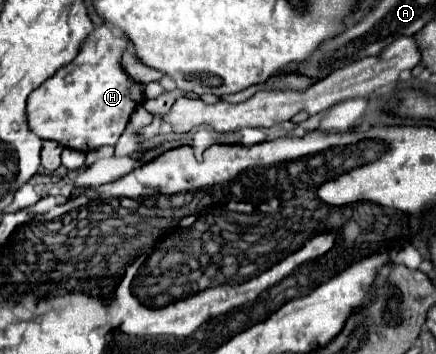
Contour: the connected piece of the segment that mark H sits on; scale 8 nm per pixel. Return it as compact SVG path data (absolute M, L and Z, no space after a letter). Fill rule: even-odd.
M103 24L101 28L95 28L79 48L79 54L53 78L43 82L27 100L27 118L29 128L43 140L55 140L67 148L89 152L101 146L115 146L119 136L123 134L131 112L143 102L141 84L133 82L123 70L121 70L121 54L129 48L129 40L125 36L113 36L111 28Z

